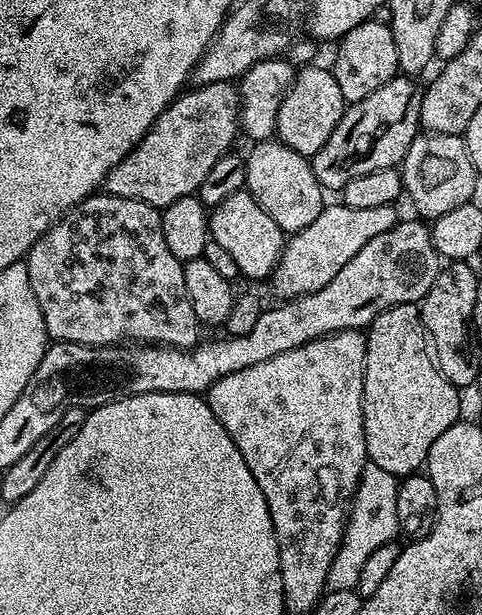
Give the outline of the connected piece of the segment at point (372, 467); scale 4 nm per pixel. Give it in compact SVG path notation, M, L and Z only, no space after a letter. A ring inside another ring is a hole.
M367 462L362 470L358 488L350 500L350 509L346 520L346 528L340 541L340 549L332 561L332 569L328 569L326 591L340 591L357 588L360 571L376 549L386 542L397 540L400 535L398 518L396 517L396 497L398 496L399 476L384 473L380 465Z

